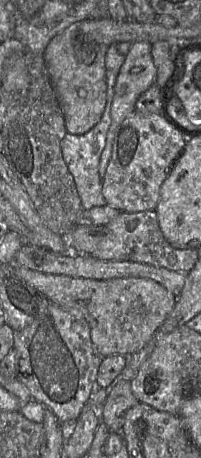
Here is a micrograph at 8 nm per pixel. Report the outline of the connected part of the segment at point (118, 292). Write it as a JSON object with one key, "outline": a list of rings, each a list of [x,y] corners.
{"outline":[[[20,268],[20,276],[44,297],[67,311],[78,311],[89,324],[91,341],[103,357],[131,355],[149,342],[167,319],[177,297],[160,283],[140,277],[93,279]]]}

